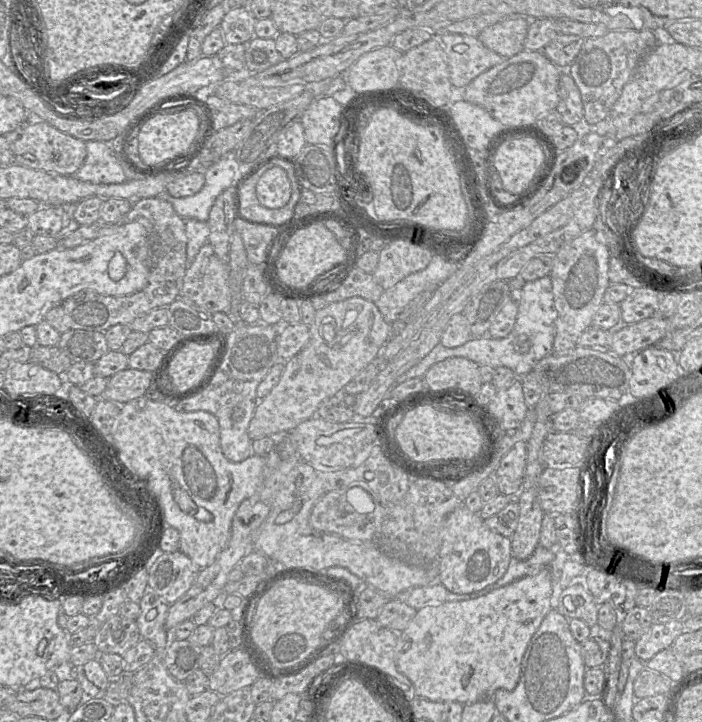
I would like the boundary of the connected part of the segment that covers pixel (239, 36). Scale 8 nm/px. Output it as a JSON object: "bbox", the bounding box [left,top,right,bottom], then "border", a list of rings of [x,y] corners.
{"bbox":[219,7,255,44],"border":[[[238,7],[224,15],[219,27],[226,44],[243,44],[255,37],[255,23],[244,7]]]}

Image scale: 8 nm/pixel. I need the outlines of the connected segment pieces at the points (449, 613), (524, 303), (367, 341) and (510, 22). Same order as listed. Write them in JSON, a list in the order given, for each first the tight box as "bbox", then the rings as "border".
[{"bbox":[397,568,552,704],"border":[[[542,568],[535,575],[525,576],[475,599],[423,607],[401,632],[403,647],[398,654],[397,669],[412,682],[417,696],[431,701],[471,704],[492,699],[497,689],[511,691],[518,684],[527,646],[551,610],[551,595],[552,574],[549,568]]]},{"bbox":[393,275,557,386],"border":[[[547,275],[535,281],[526,282],[519,293],[515,295],[515,300],[518,305],[518,315],[514,328],[508,336],[501,339],[495,339],[489,335],[472,337],[468,342],[456,348],[446,348],[439,343],[418,364],[398,377],[393,386],[398,386],[408,379],[423,378],[431,366],[451,357],[463,357],[479,366],[490,366],[494,369],[507,367],[518,378],[531,372],[539,361],[553,351],[557,311],[550,276]]]},{"bbox":[248,297,391,440],"border":[[[361,297],[329,303],[325,308],[316,311],[314,322],[309,326],[309,330],[308,344],[296,356],[285,362],[278,384],[265,398],[258,401],[248,428],[251,440],[286,435],[300,423],[315,417],[320,404],[325,399],[341,393],[346,384],[380,355],[391,338],[391,324],[385,321],[375,303]]]},{"bbox":[478,16,530,59],"border":[[[508,16],[505,20],[485,28],[478,39],[490,50],[508,59],[524,50],[530,19]]]}]

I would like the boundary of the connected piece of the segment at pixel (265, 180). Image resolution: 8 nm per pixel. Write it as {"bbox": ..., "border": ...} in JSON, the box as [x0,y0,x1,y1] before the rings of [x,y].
{"bbox":[256,166,291,208],"border":[[[279,166],[265,171],[256,184],[256,197],[265,208],[284,207],[291,198],[291,183],[286,171]]]}

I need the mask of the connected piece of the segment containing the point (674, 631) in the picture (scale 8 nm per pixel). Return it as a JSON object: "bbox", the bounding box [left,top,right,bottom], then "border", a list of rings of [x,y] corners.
{"bbox":[635,620,683,662],"border":[[[683,620],[653,623],[635,642],[635,655],[643,662],[647,662],[659,651],[670,647],[673,641],[683,632]]]}

